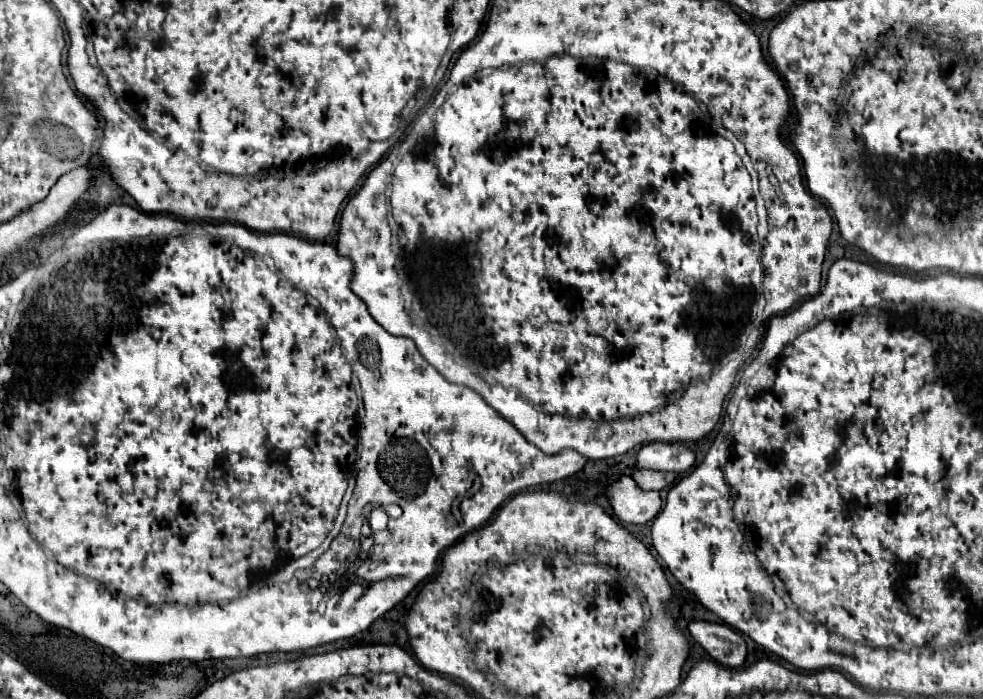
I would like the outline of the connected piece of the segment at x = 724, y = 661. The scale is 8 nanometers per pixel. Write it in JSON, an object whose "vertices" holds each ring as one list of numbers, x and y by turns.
{"vertices":[[692,621,688,625,688,631,720,665,730,669,738,669,744,665,746,641,734,629,708,621]]}

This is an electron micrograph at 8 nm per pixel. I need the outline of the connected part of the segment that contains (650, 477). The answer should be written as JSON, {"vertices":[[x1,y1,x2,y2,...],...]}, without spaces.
{"vertices":[[636,469,632,479,646,491,662,491,676,481,676,473,672,471,652,471,652,469]]}

